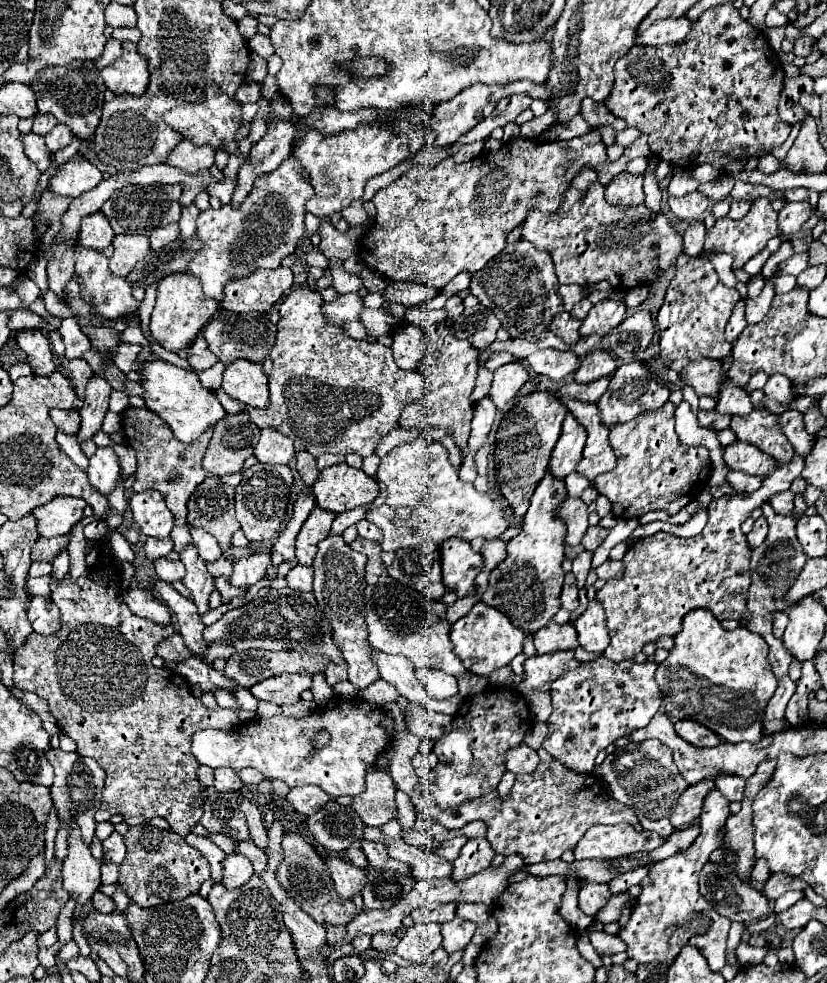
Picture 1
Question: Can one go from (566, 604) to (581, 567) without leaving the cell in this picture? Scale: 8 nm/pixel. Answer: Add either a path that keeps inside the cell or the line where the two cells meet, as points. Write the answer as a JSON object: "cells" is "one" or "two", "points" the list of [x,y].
{"cells":"two","points":[[572,571],[575,575],[575,578],[577,579],[577,586],[580,589]]}

